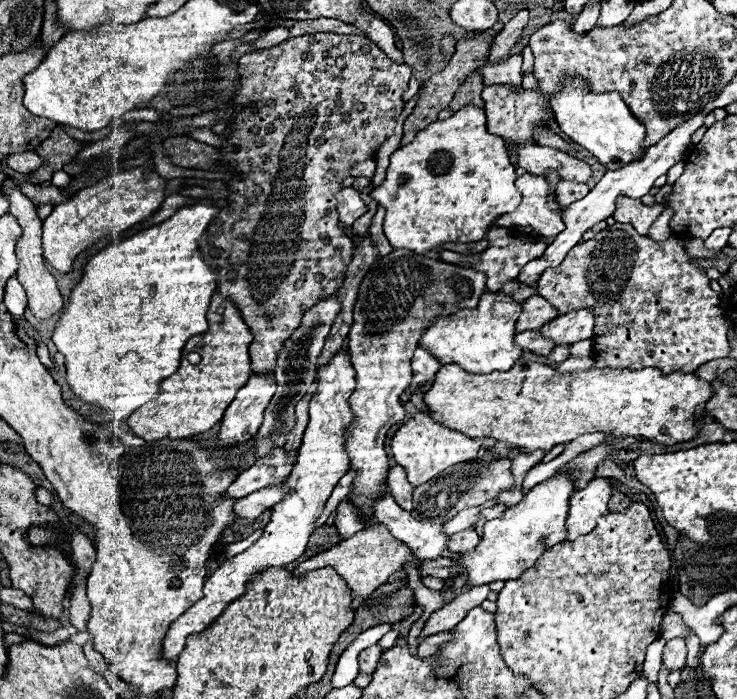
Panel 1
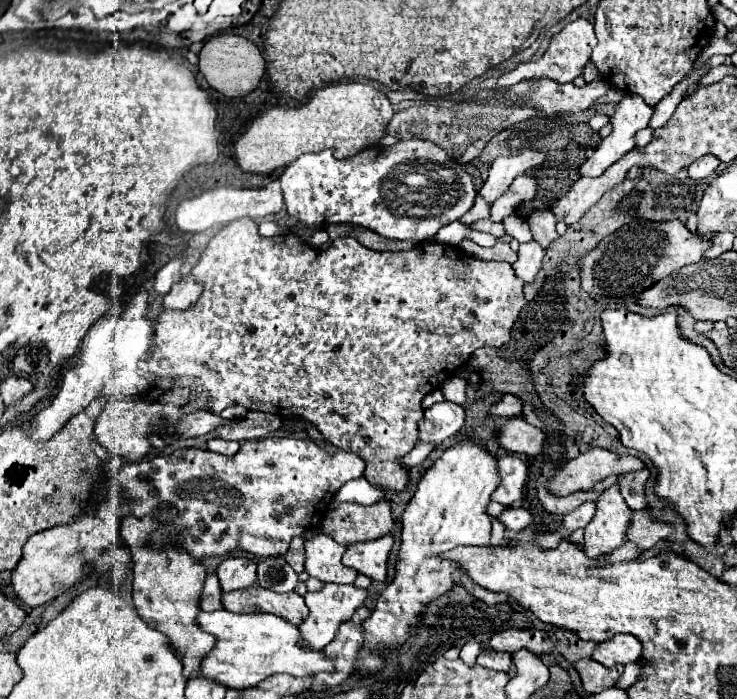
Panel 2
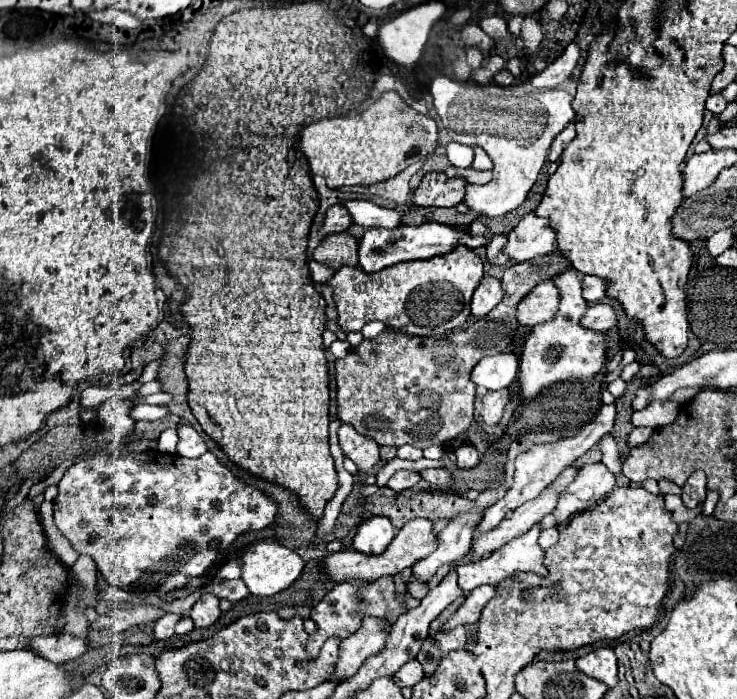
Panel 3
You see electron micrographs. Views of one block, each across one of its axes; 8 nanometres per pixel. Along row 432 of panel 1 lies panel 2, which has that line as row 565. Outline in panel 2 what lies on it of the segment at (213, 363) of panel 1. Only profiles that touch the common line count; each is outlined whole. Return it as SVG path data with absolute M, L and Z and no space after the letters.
M156 514L146 516L146 518L124 518L122 520L122 528L120 534L126 540L126 544L132 550L132 558L134 558L134 606L140 614L140 618L144 618L152 628L160 630L162 634L166 634L172 644L184 652L182 664L184 664L184 676L186 678L194 678L200 666L200 658L204 658L204 654L208 654L208 650L214 646L214 638L210 634L204 634L194 618L200 612L198 608L198 600L200 600L200 590L206 578L206 570L202 564L198 564L196 560L192 560L182 548L168 548L164 552L152 552L148 548L144 548L144 544L148 542L148 536L158 528L156 522Z

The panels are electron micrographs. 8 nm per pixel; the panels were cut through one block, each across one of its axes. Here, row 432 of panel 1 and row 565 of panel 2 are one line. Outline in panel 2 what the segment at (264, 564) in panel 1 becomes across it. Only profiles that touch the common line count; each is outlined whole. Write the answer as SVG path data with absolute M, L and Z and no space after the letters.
M316 534L304 542L306 550L306 572L322 582L336 582L336 584L352 584L358 576L356 570L346 568L340 560L346 546L338 544L336 540Z

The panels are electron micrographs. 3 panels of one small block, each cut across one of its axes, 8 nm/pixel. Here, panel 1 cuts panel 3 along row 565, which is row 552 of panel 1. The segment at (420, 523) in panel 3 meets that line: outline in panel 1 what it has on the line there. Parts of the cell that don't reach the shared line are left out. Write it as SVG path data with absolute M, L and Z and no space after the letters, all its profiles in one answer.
M374 524L368 530L360 530L354 536L350 536L348 540L342 540L338 546L320 552L316 556L312 556L310 560L298 564L298 568L294 570L294 574L304 574L304 572L312 572L318 568L334 568L352 588L352 596L354 598L368 598L378 586L382 586L396 570L406 568L406 566L420 566L422 560L418 560L414 556L414 552L400 540L396 540L390 530L384 524Z

